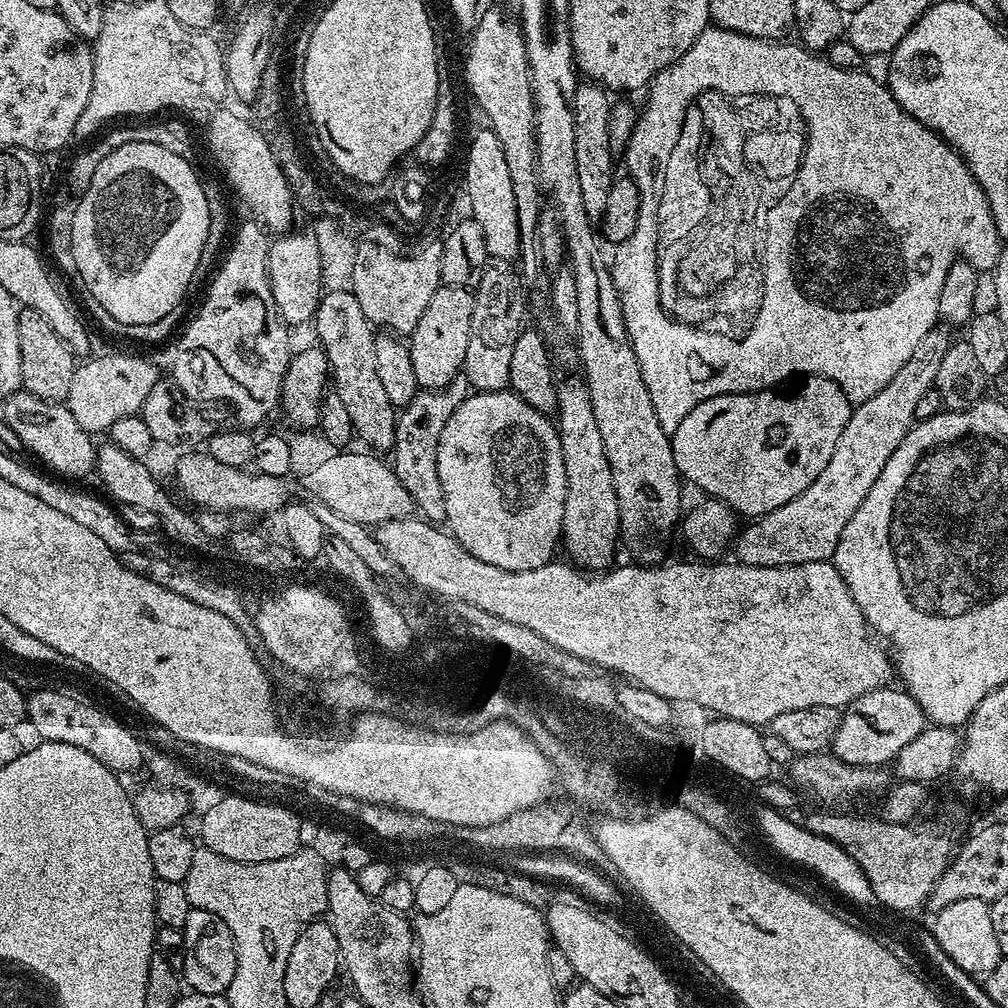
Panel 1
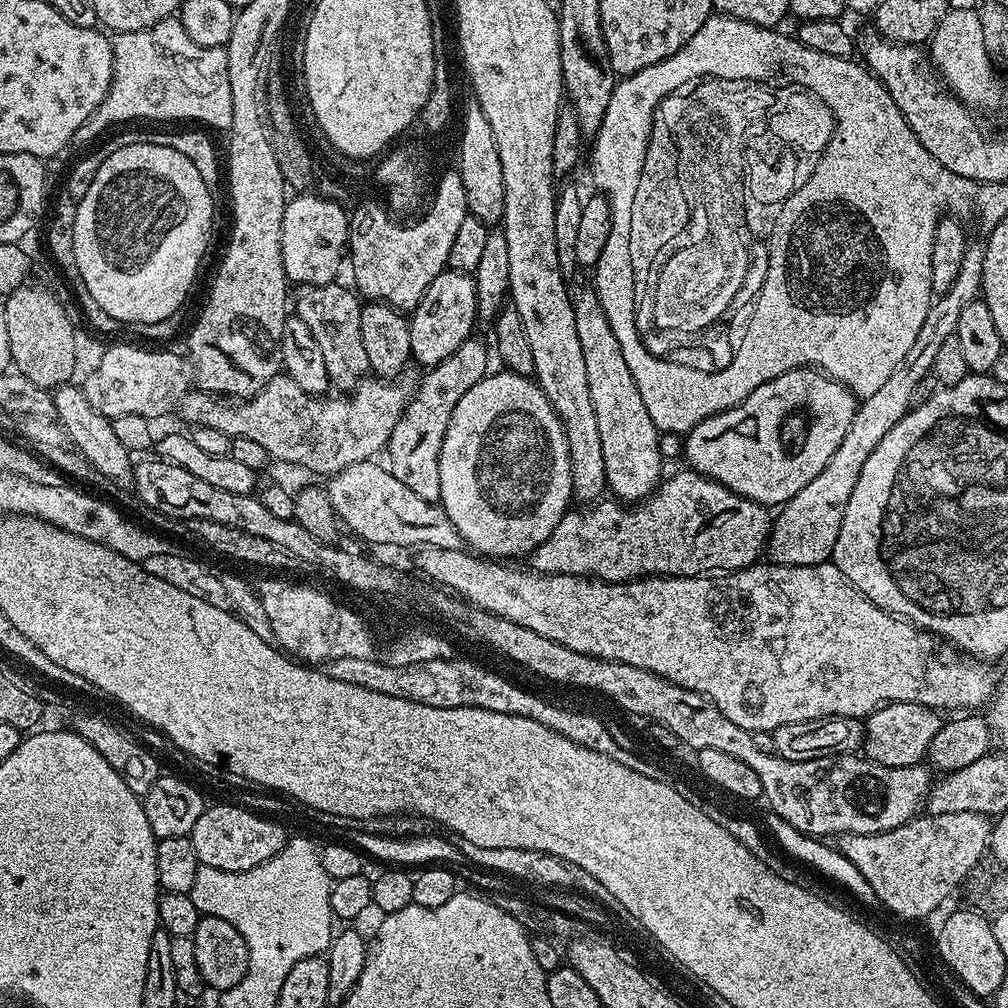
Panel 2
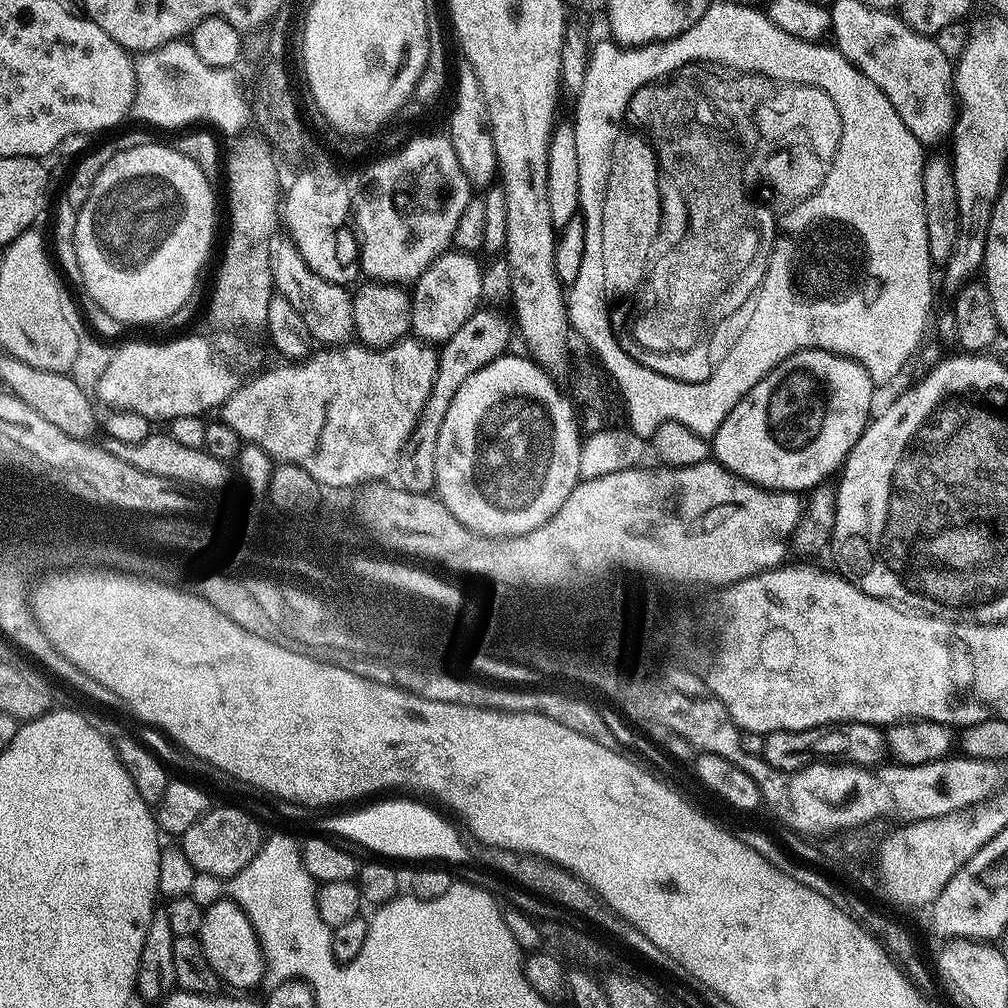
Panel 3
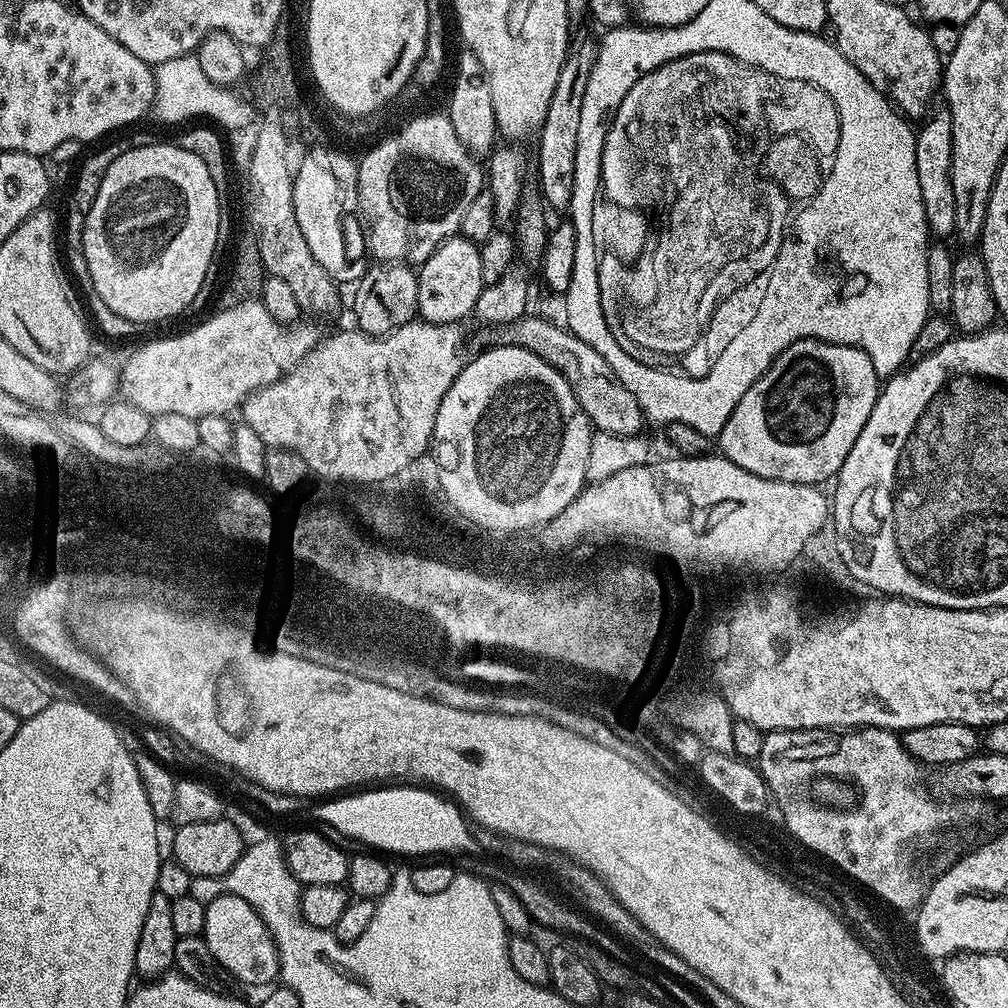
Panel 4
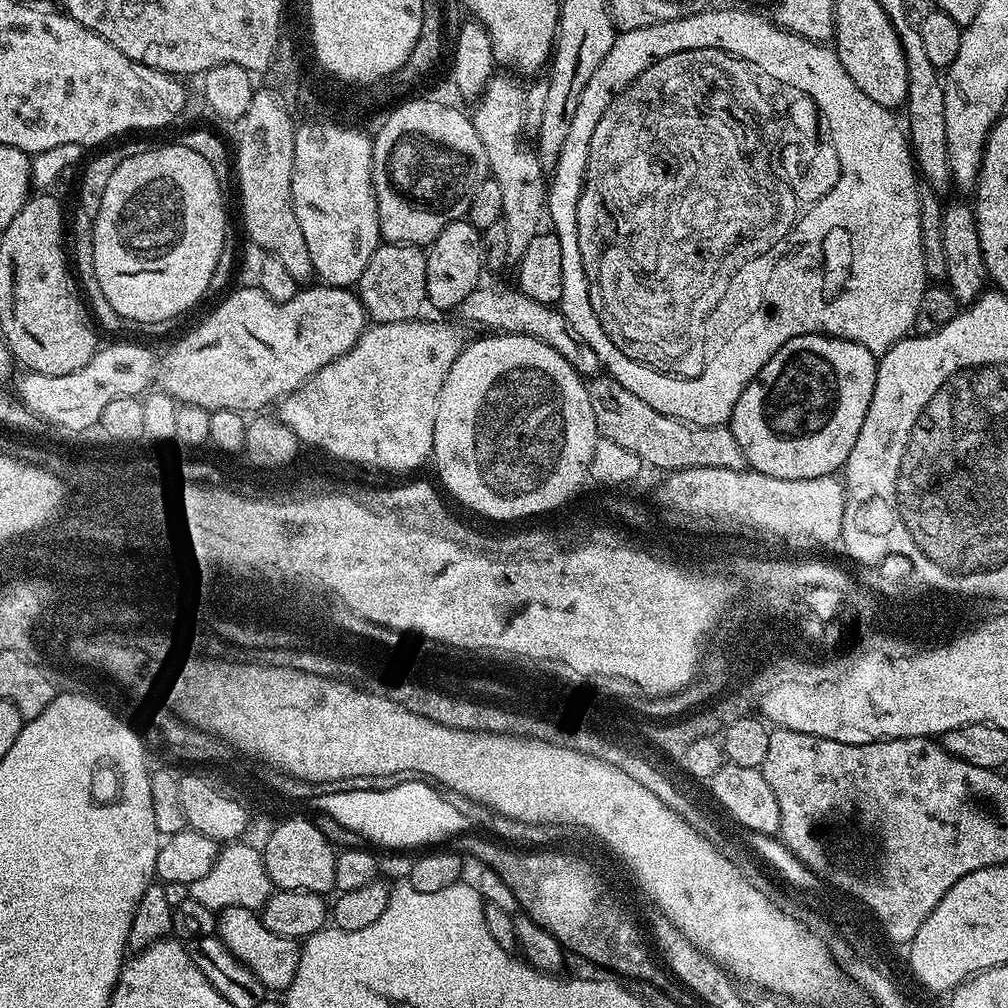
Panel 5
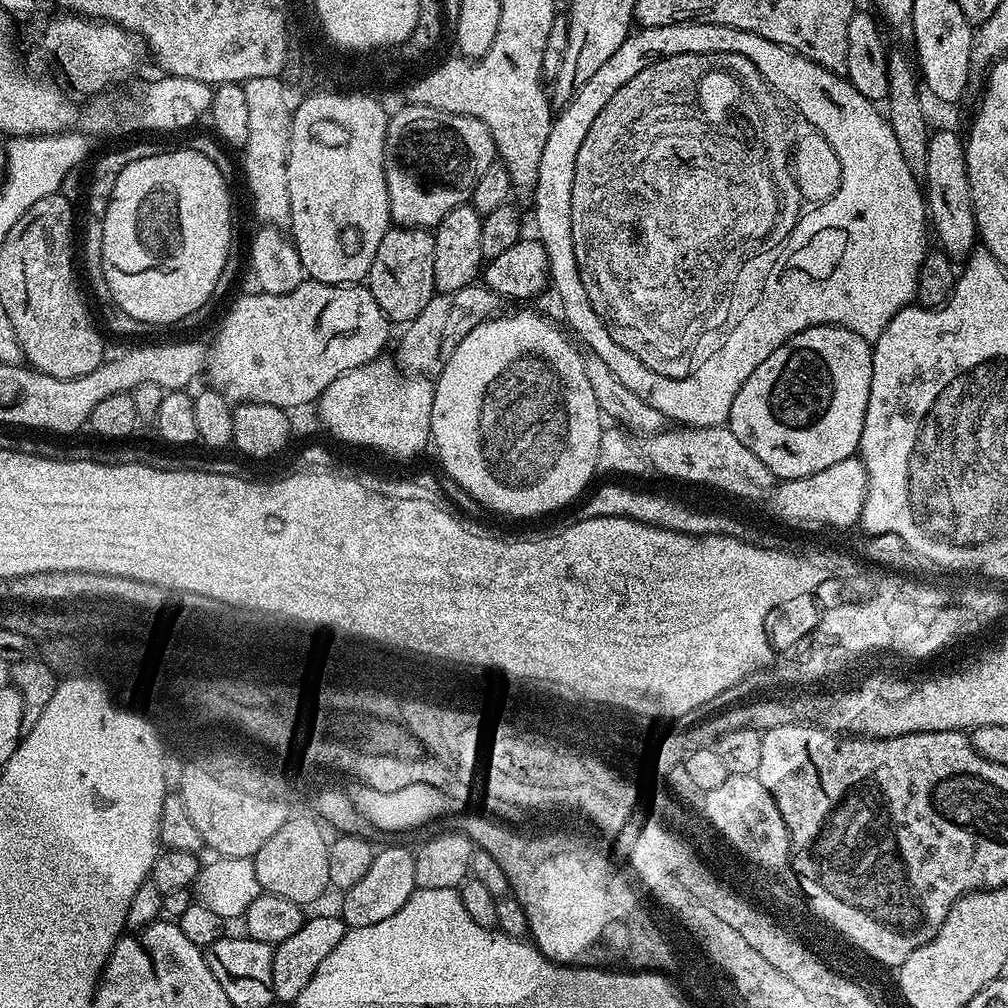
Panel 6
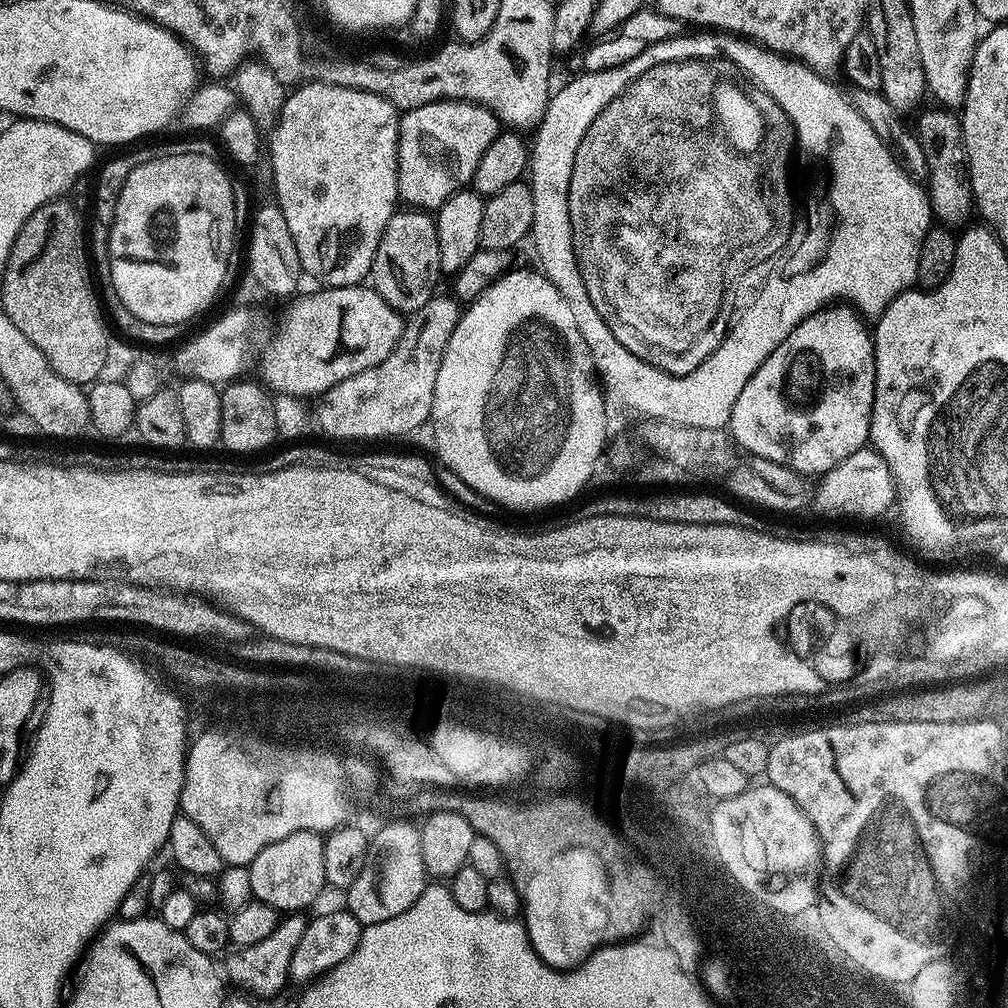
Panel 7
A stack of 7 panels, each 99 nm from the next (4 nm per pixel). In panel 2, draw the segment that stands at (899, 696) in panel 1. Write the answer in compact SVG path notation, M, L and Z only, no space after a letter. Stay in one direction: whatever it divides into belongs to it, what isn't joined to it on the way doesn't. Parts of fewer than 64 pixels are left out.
M894 702L874 709L863 721L864 743L862 752L869 760L891 768L909 768L927 757L930 742L938 734L942 716L935 708L914 702Z

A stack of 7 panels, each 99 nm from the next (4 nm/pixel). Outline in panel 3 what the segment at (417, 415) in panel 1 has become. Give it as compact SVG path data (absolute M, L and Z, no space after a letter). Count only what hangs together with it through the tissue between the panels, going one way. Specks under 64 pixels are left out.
M481 310L475 312L470 318L466 318L466 323L462 325L462 330L458 330L458 334L444 341L438 352L436 377L432 383L432 389L420 412L418 422L406 446L400 451L400 457L396 463L394 476L395 479L400 479L397 480L399 487L405 488L408 492L425 494L435 489L438 432L442 430L442 418L446 418L446 410L450 410L450 402L454 402L454 394L458 394L462 382L466 382L470 374L478 374L482 366L505 355L509 351L508 343L511 342L512 336L514 340L514 328L509 317L507 320L504 314L496 310Z

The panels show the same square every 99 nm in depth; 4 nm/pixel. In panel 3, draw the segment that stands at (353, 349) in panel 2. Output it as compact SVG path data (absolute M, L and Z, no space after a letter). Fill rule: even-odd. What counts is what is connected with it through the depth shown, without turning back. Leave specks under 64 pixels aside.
M277 238L272 241L272 282L275 291L284 296L298 314L302 314L302 322L310 330L313 341L320 346L344 346L353 339L354 306L352 292L345 285L335 284L310 270L293 246L291 239ZM284 239L284 240L283 240ZM349 339L349 340L348 340Z

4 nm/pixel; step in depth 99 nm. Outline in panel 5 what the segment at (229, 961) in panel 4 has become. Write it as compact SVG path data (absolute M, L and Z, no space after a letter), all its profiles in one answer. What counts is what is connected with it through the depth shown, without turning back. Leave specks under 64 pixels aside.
M228 906L224 913L219 913L218 935L220 941L230 950L230 954L241 960L263 982L269 993L287 993L289 986L294 982L302 955L301 945L297 941L266 930L266 926L253 909L235 906Z

